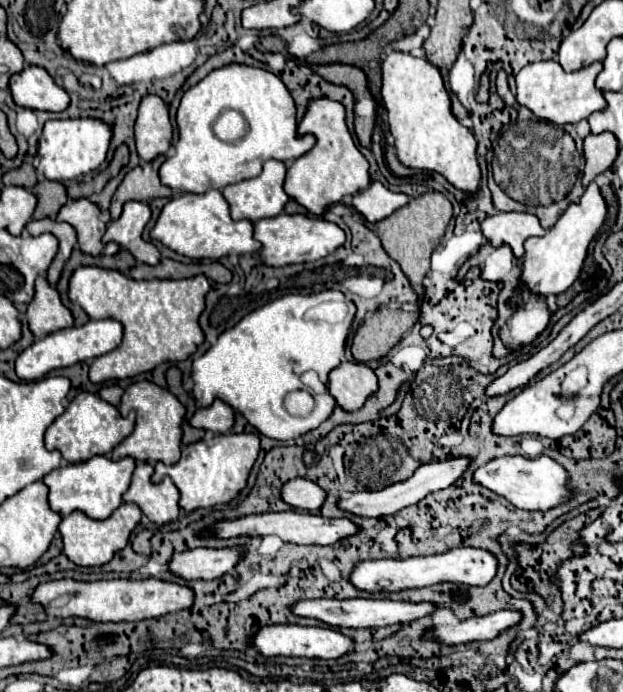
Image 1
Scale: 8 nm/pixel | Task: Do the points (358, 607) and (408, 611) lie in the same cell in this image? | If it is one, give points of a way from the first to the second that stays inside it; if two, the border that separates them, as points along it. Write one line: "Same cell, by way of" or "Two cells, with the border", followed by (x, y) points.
Same cell, by way of (383, 611)

